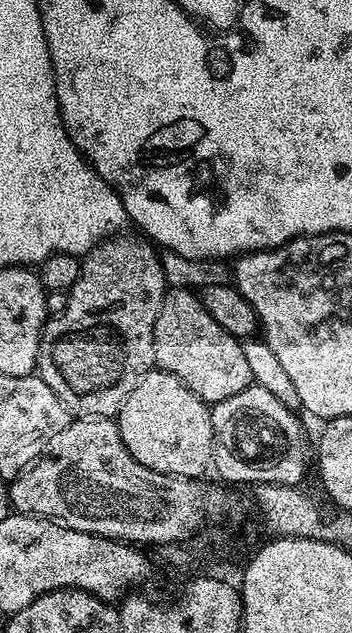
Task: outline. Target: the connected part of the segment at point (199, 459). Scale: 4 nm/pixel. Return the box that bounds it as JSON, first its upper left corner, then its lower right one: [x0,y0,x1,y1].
[118,370,213,478]

